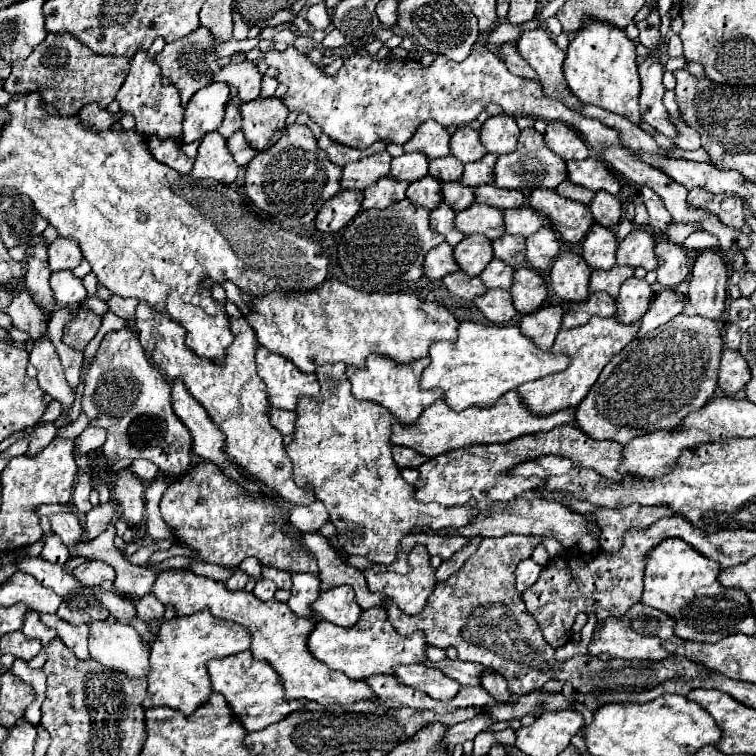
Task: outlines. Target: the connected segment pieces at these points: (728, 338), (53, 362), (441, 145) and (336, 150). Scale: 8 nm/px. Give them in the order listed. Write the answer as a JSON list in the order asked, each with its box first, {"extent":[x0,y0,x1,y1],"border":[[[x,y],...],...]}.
[{"extent":[725,323,741,351],"border":[[[729,323],[729,325],[725,325],[725,347],[727,349],[733,349],[733,351],[737,351],[739,349],[739,341],[741,341],[741,329],[739,327],[735,327],[733,323]]]},{"extent":[29,337,75,415],"border":[[[41,337],[39,341],[35,341],[29,363],[37,369],[39,387],[47,395],[51,395],[55,401],[59,401],[61,409],[63,409],[61,415],[67,415],[67,411],[71,409],[71,405],[75,401],[75,391],[69,387],[69,383],[63,375],[59,357],[55,353],[55,347],[47,337]]]},{"extent":[403,121,449,159],"border":[[[425,121],[417,133],[403,145],[405,151],[419,151],[425,153],[429,159],[437,159],[437,157],[447,157],[449,151],[449,131],[445,127],[441,127],[435,121]]]},{"extent":[317,133,387,167],"border":[[[321,133],[321,137],[317,139],[317,145],[327,153],[327,157],[329,157],[335,165],[343,167],[343,165],[349,163],[349,161],[359,161],[359,159],[365,159],[365,157],[369,157],[369,155],[373,155],[373,153],[383,151],[387,143],[385,143],[385,141],[377,141],[377,143],[373,143],[371,147],[359,151],[359,149],[353,149],[353,147],[341,145],[341,143],[329,139],[325,133]]]}]

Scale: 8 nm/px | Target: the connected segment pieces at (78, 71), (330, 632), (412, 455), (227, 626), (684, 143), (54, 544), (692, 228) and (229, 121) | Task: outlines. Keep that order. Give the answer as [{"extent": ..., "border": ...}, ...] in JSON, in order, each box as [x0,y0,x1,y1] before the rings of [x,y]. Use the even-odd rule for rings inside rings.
[{"extent":[3,33,129,115],"border":[[[49,33],[47,39],[39,47],[35,47],[25,61],[13,63],[11,75],[5,79],[3,89],[7,93],[39,91],[43,101],[57,107],[61,115],[73,115],[91,101],[97,101],[99,105],[107,107],[121,89],[127,77],[127,69],[129,69],[127,57],[97,55],[69,33],[63,35]]]},{"extent":[307,607,425,681],"border":[[[371,607],[361,613],[361,619],[353,627],[337,627],[327,621],[315,623],[307,637],[309,651],[325,663],[329,669],[343,671],[353,681],[363,681],[371,675],[393,675],[397,665],[421,663],[425,659],[425,635],[421,631],[401,637],[389,623],[383,607]]]},{"extent":[393,445,427,469],"border":[[[393,445],[393,459],[395,459],[395,463],[397,463],[399,469],[405,469],[405,467],[417,469],[421,463],[427,461],[427,459],[425,459],[423,455],[419,455],[417,451],[407,449],[407,447],[397,447],[397,445]]]},{"extent":[141,611,251,713],"border":[[[207,611],[163,621],[157,639],[151,647],[151,673],[147,677],[149,687],[147,687],[147,697],[141,705],[145,709],[171,707],[183,713],[195,711],[213,693],[207,673],[207,661],[247,651],[251,643],[249,639],[251,635],[245,627],[223,619],[215,619]]]},{"extent":[669,115,701,151],"border":[[[671,115],[669,117],[671,123],[677,127],[677,141],[675,141],[675,147],[683,149],[683,151],[695,151],[695,149],[701,148],[701,139],[697,131],[693,131],[689,125],[685,125],[679,117]]]},{"extent":[41,535,69,565],"border":[[[51,535],[41,551],[41,559],[63,565],[69,559],[69,551],[63,547],[63,543],[61,543],[61,539],[57,539],[57,535]]]},{"extent":[667,223,701,245],"border":[[[673,223],[673,225],[669,225],[667,237],[673,239],[675,243],[683,245],[683,241],[685,241],[691,233],[695,233],[695,231],[699,231],[699,229],[701,229],[699,223]]]},{"extent":[217,103,241,139],"border":[[[229,103],[227,111],[225,111],[225,121],[221,123],[221,127],[217,129],[225,139],[229,139],[235,131],[241,129],[241,115],[239,115],[239,103]]]}]

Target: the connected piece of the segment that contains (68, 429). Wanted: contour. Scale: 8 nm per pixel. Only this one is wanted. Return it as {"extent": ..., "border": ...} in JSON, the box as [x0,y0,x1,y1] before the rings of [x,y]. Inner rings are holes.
{"extent":[57,413,88,440],"border":[[[81,413],[74,422],[65,427],[57,429],[57,436],[74,440],[88,427],[88,425],[88,417],[84,413]]]}

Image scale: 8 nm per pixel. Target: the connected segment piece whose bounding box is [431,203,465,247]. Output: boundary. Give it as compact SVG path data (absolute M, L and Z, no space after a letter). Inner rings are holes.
M441 203L437 209L431 211L431 227L439 231L451 247L455 247L465 237L461 231L455 229L453 221L455 221L455 211L447 203Z

